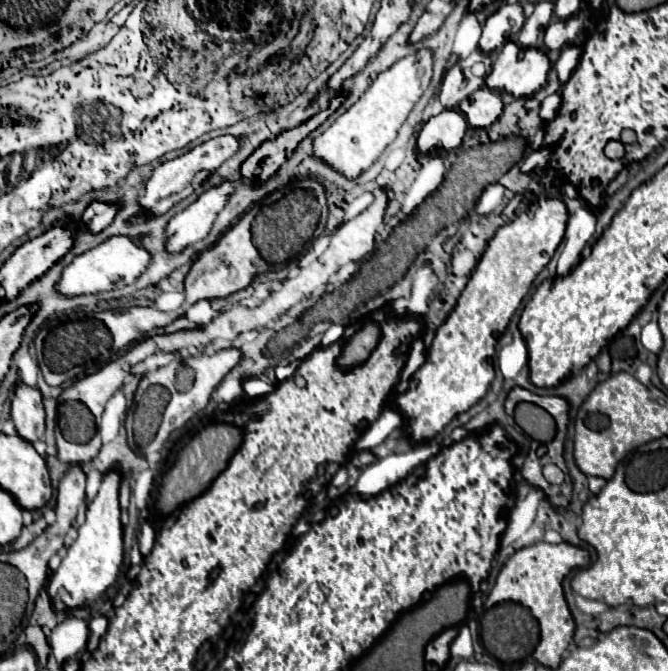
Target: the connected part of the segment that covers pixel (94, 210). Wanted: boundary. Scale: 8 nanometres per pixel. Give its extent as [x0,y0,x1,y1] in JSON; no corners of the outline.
[79,201,121,233]

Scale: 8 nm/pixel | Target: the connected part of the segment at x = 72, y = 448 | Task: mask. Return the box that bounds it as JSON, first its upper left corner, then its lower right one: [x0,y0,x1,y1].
[57,437,101,465]

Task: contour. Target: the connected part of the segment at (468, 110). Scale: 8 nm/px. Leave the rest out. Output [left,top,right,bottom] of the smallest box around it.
[459,89,503,127]

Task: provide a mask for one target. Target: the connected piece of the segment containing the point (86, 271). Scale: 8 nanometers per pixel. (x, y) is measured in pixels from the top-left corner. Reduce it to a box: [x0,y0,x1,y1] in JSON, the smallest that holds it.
[57,235,151,297]

